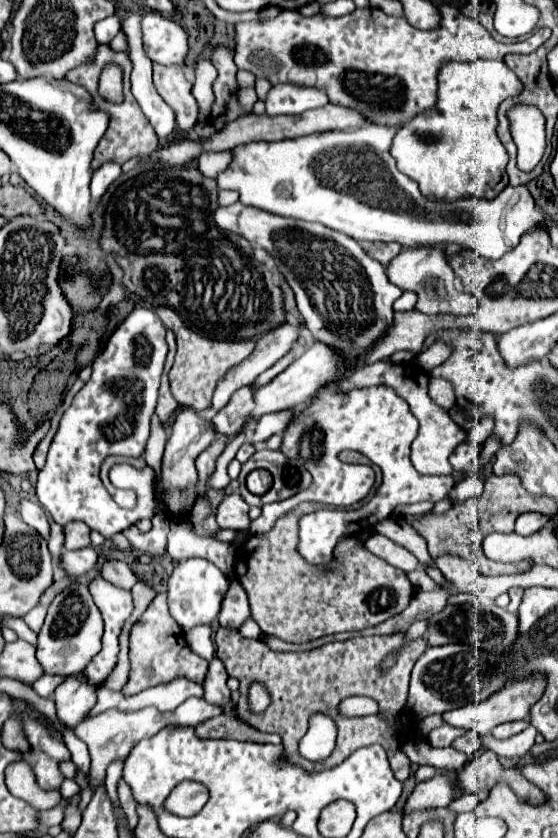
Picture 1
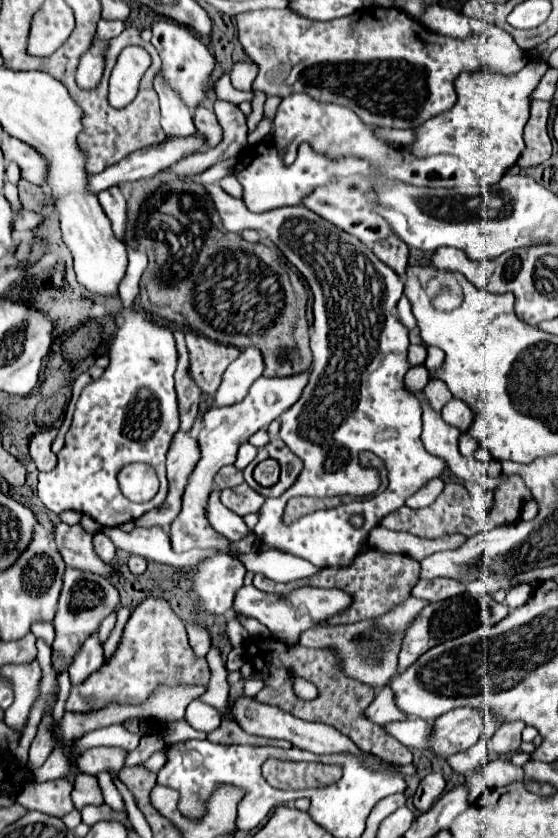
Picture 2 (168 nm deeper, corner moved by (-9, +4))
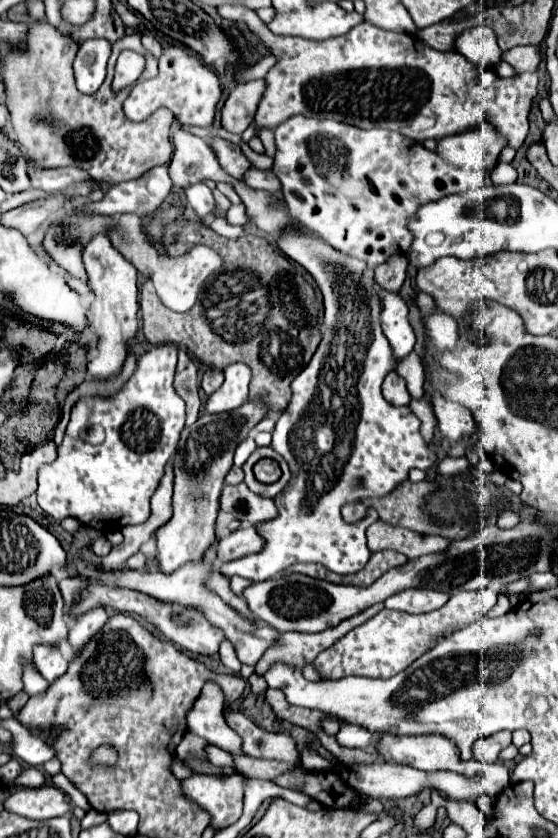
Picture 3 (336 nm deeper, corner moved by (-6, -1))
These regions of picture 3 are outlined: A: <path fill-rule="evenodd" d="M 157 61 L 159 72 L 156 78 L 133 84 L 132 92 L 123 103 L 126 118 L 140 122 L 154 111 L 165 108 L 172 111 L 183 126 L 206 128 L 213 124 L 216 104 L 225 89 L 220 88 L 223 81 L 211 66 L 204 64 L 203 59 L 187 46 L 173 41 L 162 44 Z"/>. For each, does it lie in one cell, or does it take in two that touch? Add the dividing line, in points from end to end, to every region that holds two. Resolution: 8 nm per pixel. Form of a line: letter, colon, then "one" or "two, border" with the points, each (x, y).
A: one

